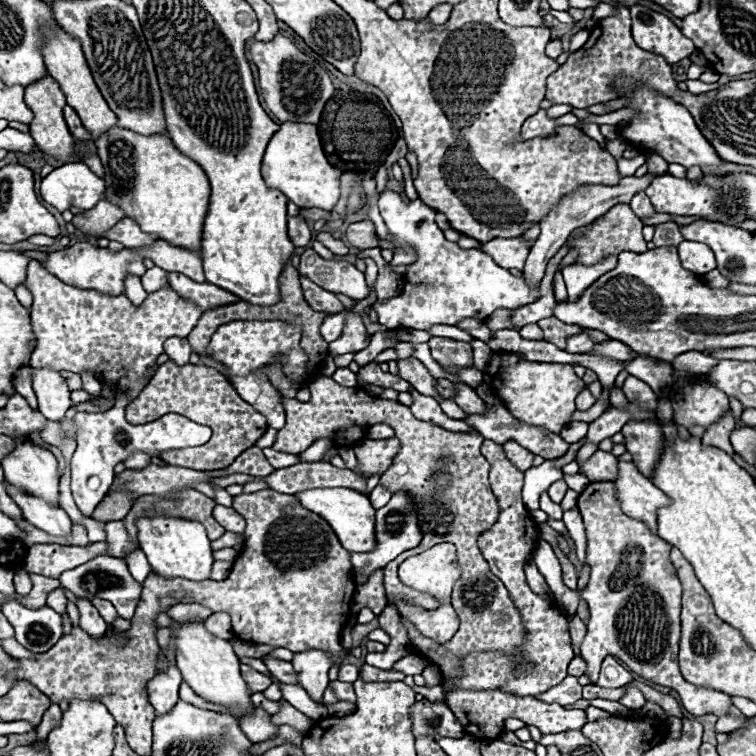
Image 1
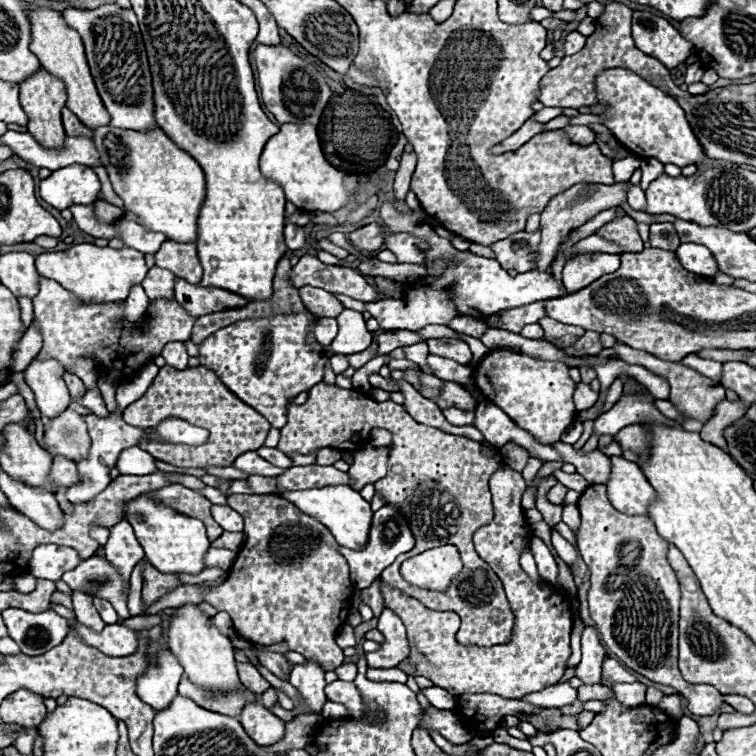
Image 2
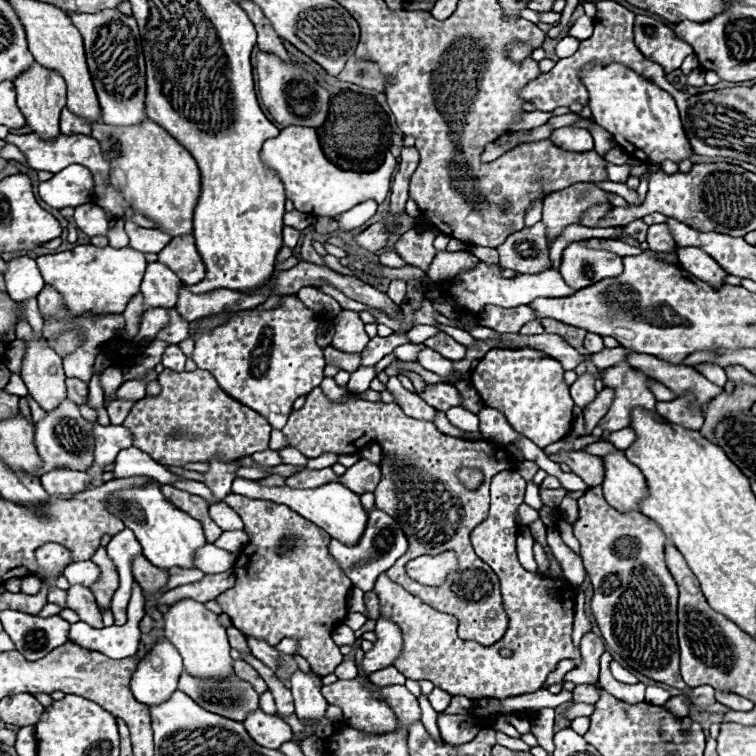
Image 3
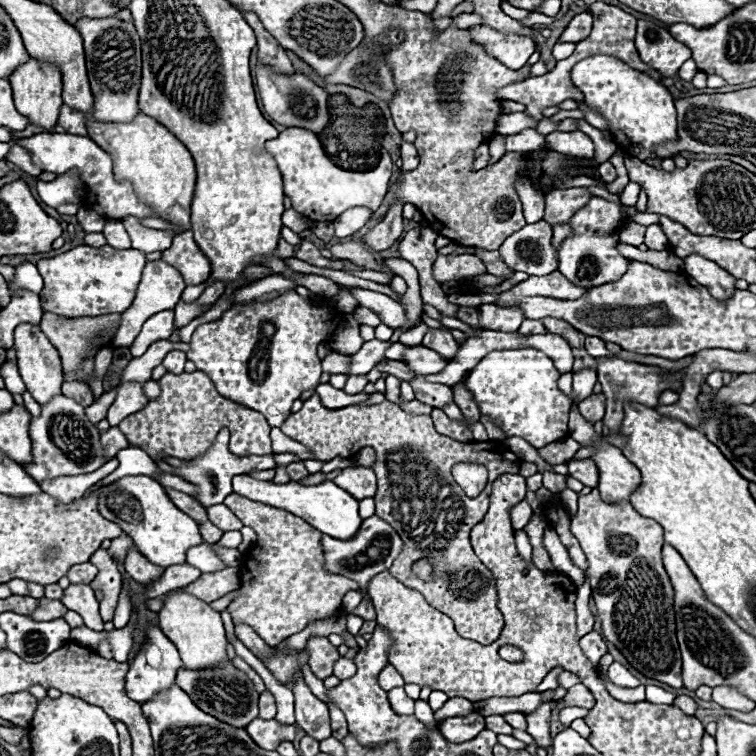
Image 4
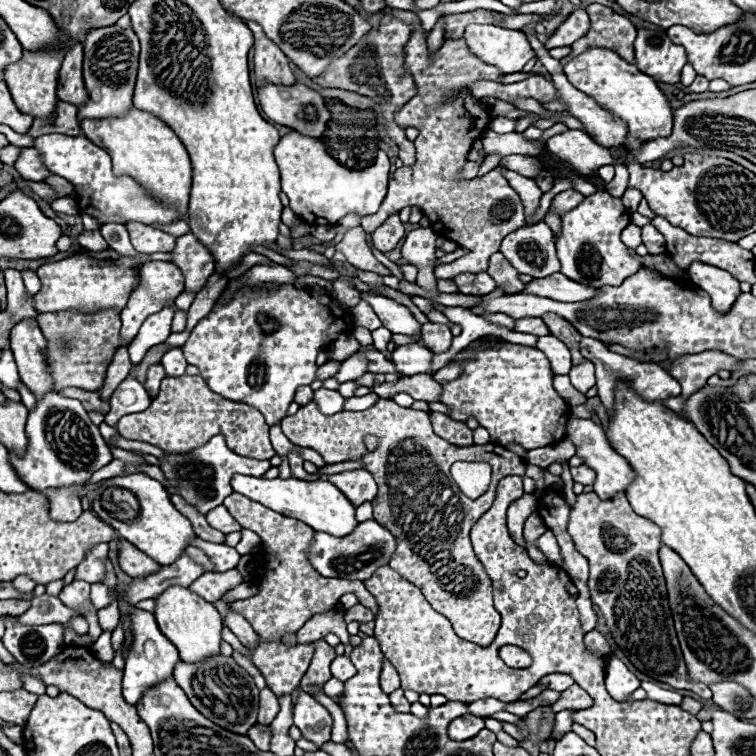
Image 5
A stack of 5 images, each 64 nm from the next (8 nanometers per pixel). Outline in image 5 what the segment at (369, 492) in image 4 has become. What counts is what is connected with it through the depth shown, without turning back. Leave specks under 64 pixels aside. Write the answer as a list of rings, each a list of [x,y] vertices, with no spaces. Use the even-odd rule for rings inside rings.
[[[364,468],[330,474],[328,482],[336,484],[336,488],[340,488],[340,492],[344,492],[344,496],[348,496],[348,500],[352,500],[352,506],[372,502],[376,496],[376,482],[374,482],[372,474]]]

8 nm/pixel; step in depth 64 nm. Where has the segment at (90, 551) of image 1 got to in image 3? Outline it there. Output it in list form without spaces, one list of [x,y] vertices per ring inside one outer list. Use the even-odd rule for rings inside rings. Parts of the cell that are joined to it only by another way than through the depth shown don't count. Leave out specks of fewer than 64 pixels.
[[[48,543],[46,546],[42,546],[40,550],[36,550],[36,558],[38,558],[38,564],[40,568],[46,572],[46,574],[58,574],[60,568],[66,568],[70,562],[70,552],[64,546],[56,543]]]

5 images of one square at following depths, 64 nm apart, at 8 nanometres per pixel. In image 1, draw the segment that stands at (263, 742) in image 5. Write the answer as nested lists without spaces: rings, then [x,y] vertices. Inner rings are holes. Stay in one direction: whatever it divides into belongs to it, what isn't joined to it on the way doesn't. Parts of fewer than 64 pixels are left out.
[[[254,708],[252,712],[248,712],[248,716],[240,720],[240,728],[250,738],[250,742],[266,742],[278,732],[278,726],[272,724],[270,714],[262,708]]]

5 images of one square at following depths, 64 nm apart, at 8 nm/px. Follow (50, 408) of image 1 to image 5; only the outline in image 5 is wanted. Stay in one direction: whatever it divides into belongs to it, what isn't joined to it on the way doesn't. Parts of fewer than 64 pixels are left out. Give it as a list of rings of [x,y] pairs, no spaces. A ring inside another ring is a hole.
[[[34,318],[20,320],[10,330],[10,348],[18,364],[20,380],[34,392],[36,398],[52,392],[52,378],[46,370],[44,336]]]

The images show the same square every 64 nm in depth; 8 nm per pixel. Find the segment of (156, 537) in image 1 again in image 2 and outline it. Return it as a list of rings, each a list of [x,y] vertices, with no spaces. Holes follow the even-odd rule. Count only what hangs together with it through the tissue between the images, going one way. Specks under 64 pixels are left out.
[[[146,492],[124,502],[124,518],[132,524],[138,542],[146,552],[146,560],[164,574],[198,574],[204,570],[204,554],[210,548],[206,528],[200,520],[184,516],[154,500],[156,492]]]

